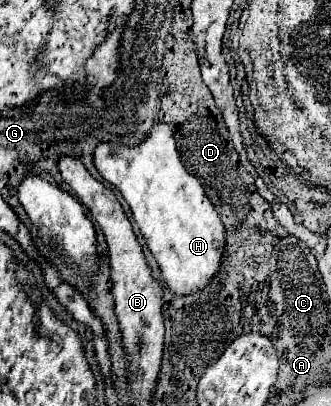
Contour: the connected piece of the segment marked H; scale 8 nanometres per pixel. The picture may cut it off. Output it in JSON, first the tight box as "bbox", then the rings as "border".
{"bbox":[94,121,224,295],"border":[[[154,121],[144,139],[134,147],[100,141],[94,149],[94,165],[130,205],[168,287],[176,295],[188,295],[202,289],[220,269],[224,253],[224,225],[200,181],[186,171],[170,125]]]}

